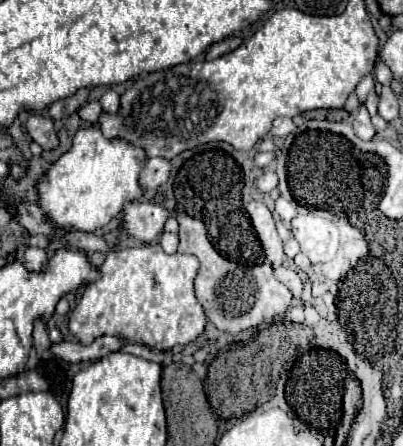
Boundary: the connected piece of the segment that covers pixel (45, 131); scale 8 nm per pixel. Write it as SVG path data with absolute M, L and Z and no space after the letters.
M32 114L28 120L26 120L26 130L30 134L30 138L40 144L44 150L54 150L58 148L58 136L56 136L56 130L54 130L54 122L46 116L38 116L38 114Z

